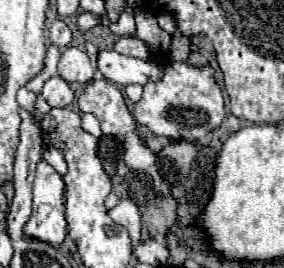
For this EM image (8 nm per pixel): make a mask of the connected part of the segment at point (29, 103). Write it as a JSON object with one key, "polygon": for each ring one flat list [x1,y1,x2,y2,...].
{"polygon":[[22,87,22,89,18,91,18,103,20,103,24,109,28,109,30,113,34,113,34,99,36,99,36,95,34,95,32,91,28,91,26,87]]}

